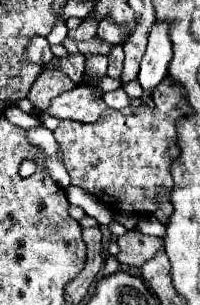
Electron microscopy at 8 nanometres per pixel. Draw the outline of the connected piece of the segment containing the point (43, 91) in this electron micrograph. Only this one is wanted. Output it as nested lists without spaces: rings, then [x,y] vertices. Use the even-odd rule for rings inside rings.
[[[43,70],[29,92],[29,100],[33,102],[35,108],[47,110],[49,102],[55,96],[59,96],[67,90],[73,90],[73,88],[75,88],[75,82],[61,70]]]

